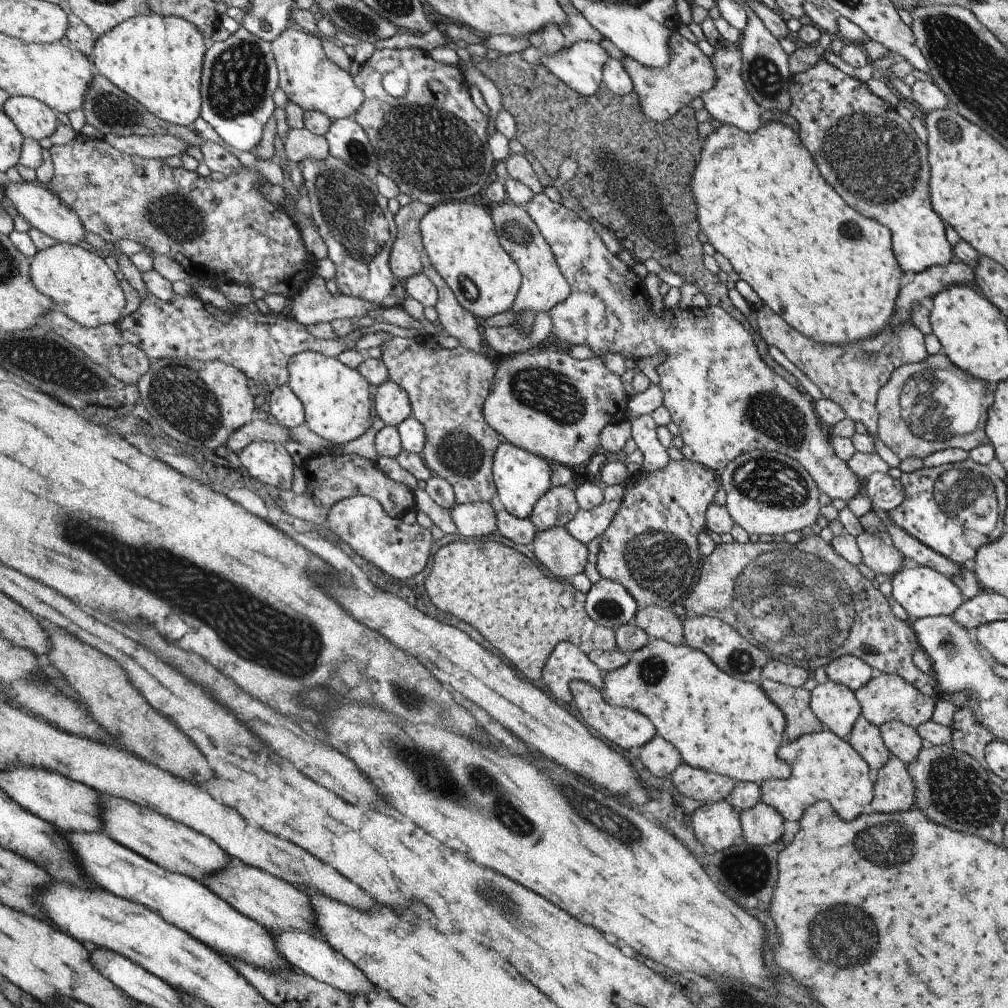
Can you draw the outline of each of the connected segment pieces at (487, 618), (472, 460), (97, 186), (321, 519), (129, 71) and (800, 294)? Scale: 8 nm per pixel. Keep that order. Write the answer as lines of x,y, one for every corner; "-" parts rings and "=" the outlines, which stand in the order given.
475,539
441,547
434,555
432,572
426,578
426,590
435,606
476,628
530,680
541,680
544,665
559,642
570,641
586,654
593,650
611,651
617,648
615,631
595,623
588,616
585,611
586,595
581,590
570,580
554,580
546,576
536,562
502,542
=
393,336
381,344
384,365
387,366
388,380
401,386
407,393
412,407
412,416
425,428
425,445
420,453
427,467
434,475
447,480
455,492
455,502
489,502
496,496
497,488
492,478
492,464
496,449
503,442
502,437
485,421
482,407
489,395
495,377
494,365
482,353
475,353
464,345
452,349
440,346
432,337
416,340
=
82,134
49,150
54,176
46,186
80,216
86,231
98,234
109,244
116,240
138,242
156,255
176,259
190,276
244,283
252,289
280,293
291,300
294,288
306,286
316,274
316,258
306,260
307,248
292,218
286,216
284,206
271,204
258,192
256,184
264,177
250,167
243,166
242,172
226,180
215,180
183,167
172,168
159,159
125,154
105,140
90,140
=
318,452
304,461
302,469
307,482
307,488
303,494
297,495
291,489
270,488
269,490
277,508
281,507
284,512
296,518
326,525
327,514
331,506
339,500
356,495
374,497
392,518
402,518
408,510
415,508
415,496
412,490
403,483
390,479
378,469
376,462
359,454
343,453
340,455
334,452
=
155,13
130,18
102,37
97,37
92,64
104,78
130,98
140,102
156,118
191,127
201,116
200,76
205,60
204,33
192,22
=
779,121
764,123
749,133
726,122
716,125
714,131
704,138
690,188
696,198
700,228
706,234
706,238
714,247
715,252
720,252
724,258
728,258
739,278
748,282
764,304
781,316
793,329
799,330
808,338
824,343
825,346
832,346
845,345
852,341
873,337
886,329
886,326
892,322
894,304
901,292
899,277
902,269
893,253
891,230
877,220
855,211
836,194
836,190
832,190
832,186
828,186
828,182
822,178
818,166
814,164
810,152
802,146
799,133
790,126

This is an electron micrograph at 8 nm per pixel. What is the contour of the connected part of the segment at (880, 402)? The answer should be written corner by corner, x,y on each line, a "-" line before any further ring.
942,351
935,355
928,355
922,362
899,366
891,374
890,380
878,391
875,404
879,414
876,434
901,461
910,457
923,459
947,448
971,451
981,444
988,443
985,431
986,410
993,403
996,387
996,384
986,383
953,365

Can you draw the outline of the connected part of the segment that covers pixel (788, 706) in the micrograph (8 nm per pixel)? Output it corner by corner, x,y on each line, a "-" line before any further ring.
770,679
759,682
768,698
785,714
786,741
796,740
805,734
817,733
824,725
812,712
809,705
811,692
802,687
791,687

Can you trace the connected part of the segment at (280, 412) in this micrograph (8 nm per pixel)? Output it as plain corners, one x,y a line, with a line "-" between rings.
288,384
275,387
270,394
269,402
272,416
282,426
291,429
305,424
306,411
303,402
300,402

